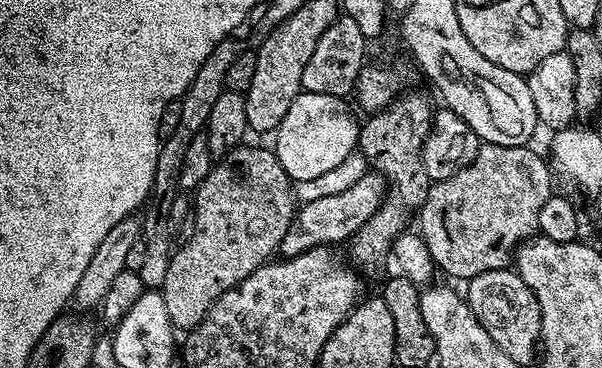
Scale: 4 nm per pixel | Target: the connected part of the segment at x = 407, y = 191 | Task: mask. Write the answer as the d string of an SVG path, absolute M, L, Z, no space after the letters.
M404 93L393 100L380 113L373 113L360 125L358 149L375 172L384 174L388 191L380 210L363 225L350 242L350 261L365 274L372 273L389 260L392 244L400 233L405 232L408 209L419 210L428 198L430 182L426 167L422 167L422 147L432 126L434 105L420 93Z

